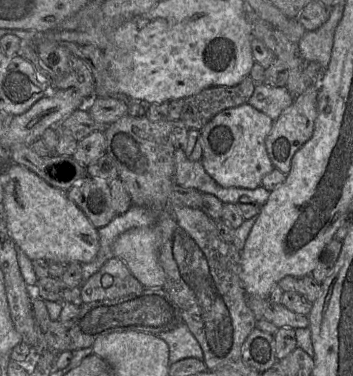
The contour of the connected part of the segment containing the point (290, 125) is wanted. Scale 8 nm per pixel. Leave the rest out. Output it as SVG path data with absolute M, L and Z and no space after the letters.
M310 85L309 88L297 96L280 116L274 120L272 129L265 140L268 156L274 167L288 174L295 153L312 137L317 117L317 97L319 85Z

